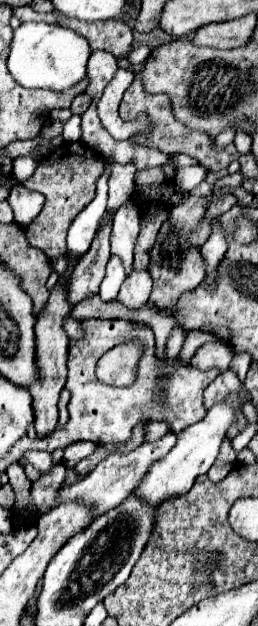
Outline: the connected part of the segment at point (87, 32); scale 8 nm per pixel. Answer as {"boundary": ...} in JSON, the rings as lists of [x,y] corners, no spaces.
{"boundary":[[[72,18],[58,20],[58,26],[70,28],[78,32],[82,38],[88,40],[93,50],[110,47],[110,54],[114,54],[118,60],[126,58],[132,52],[132,28],[124,20],[107,20],[103,22],[86,23]]]}

